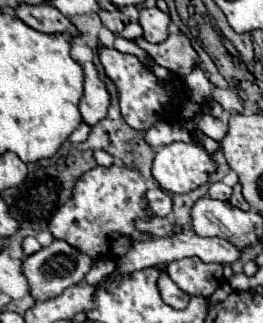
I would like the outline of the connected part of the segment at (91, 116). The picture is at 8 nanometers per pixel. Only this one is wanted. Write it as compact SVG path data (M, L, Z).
M83 47L81 51L73 49L73 57L79 61L79 65L85 71L85 95L79 103L79 109L81 109L83 121L93 127L95 123L99 123L99 119L103 119L103 115L107 115L109 91L107 91L107 85L101 81L99 73L95 69L93 51L89 51L89 47Z

